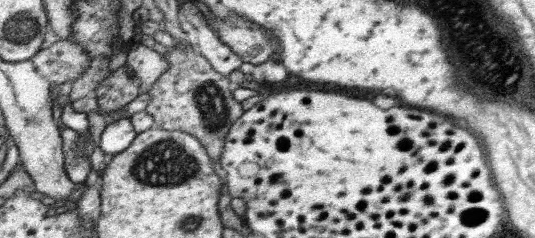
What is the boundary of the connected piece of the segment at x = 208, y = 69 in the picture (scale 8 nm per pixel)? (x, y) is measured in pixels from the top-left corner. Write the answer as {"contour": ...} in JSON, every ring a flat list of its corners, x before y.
{"contour":[[173,42,173,44,174,47,167,51,166,56,162,57,168,61,166,69,158,76,158,79,152,82,146,92,150,95,150,102,148,102,144,111,152,117,154,127,158,129,180,131,195,136,206,150,206,153,208,153,208,157,217,168,217,171,219,171,219,154,223,148,224,136,226,136,230,125,236,122,238,116,242,114,242,108,240,103,232,98,232,86,228,79,216,72,203,56,198,55,194,46,189,45,177,48,176,42]]}

